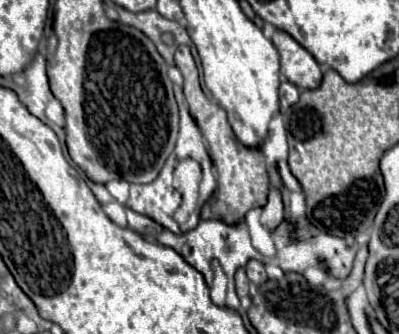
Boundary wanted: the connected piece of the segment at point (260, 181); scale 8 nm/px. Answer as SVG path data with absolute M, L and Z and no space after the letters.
M179 46L175 52L175 66L181 70L185 82L183 82L183 94L185 100L189 104L189 112L195 118L203 138L207 140L209 152L211 152L211 160L217 166L217 182L219 188L213 196L213 202L209 202L203 212L201 218L209 220L221 220L225 224L239 224L245 214L253 208L263 208L267 204L267 194L269 194L269 176L265 170L265 156L261 150L253 150L243 146L241 142L237 142L229 122L227 122L227 114L225 110L221 110L219 104L211 104L211 100L205 98L201 84L199 84L199 72L195 66L195 60L191 56L189 46Z

